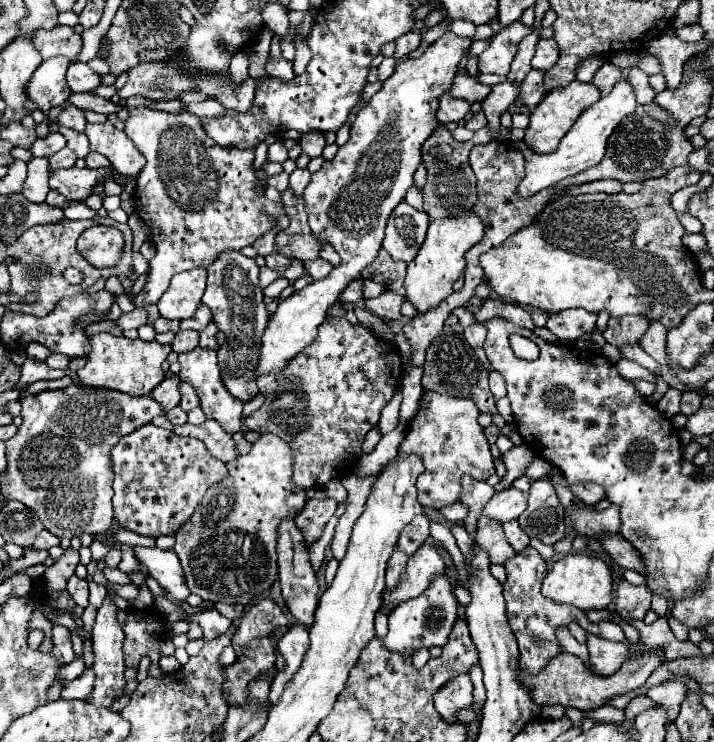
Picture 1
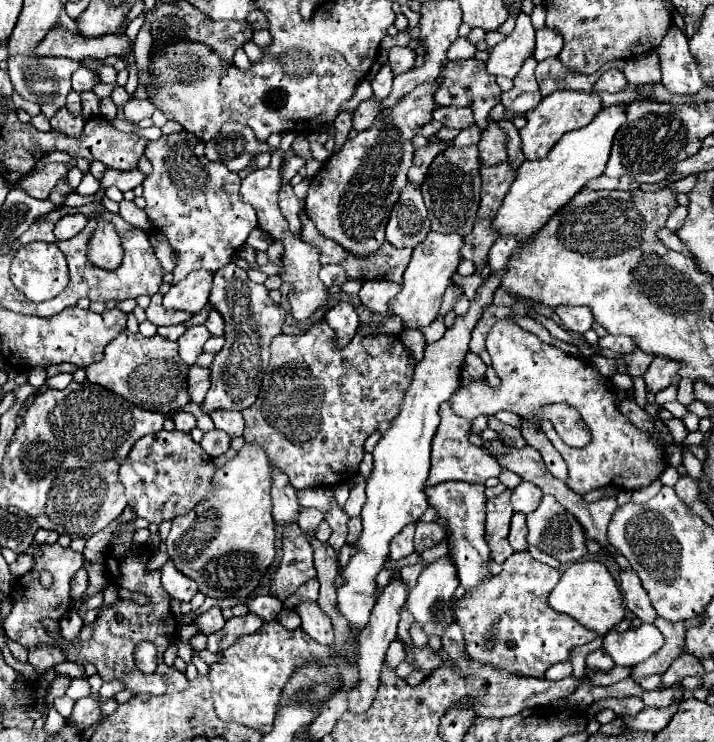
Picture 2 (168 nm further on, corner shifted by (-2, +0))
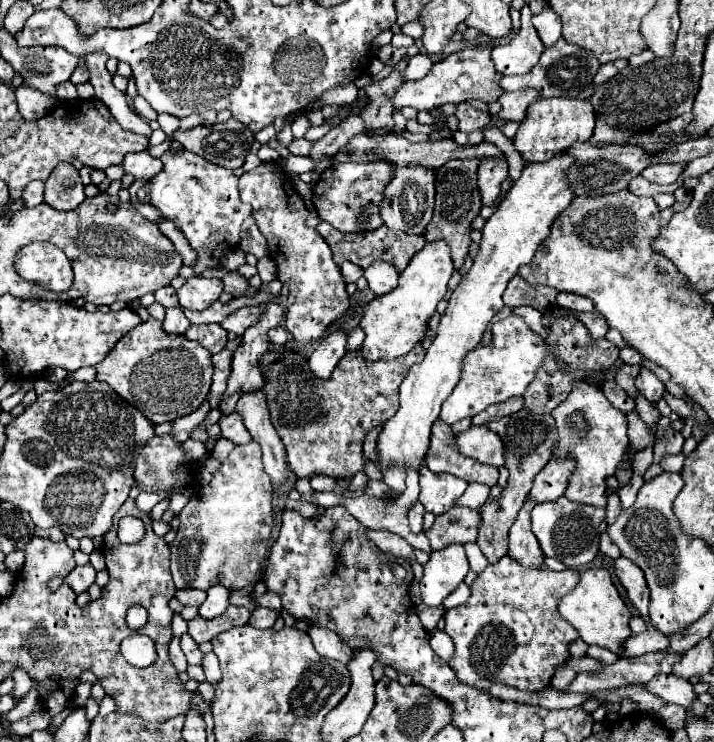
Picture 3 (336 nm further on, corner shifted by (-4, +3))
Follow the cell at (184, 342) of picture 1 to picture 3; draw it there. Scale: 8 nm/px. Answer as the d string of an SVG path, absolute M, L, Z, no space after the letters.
M191 325L185 331L185 337L199 341L211 353L223 351L225 345L227 345L227 341L229 341L227 339L227 331L221 329L221 325Z

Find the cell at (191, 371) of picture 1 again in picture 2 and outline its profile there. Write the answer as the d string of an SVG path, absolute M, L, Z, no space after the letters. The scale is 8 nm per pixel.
M215 410L209 412L211 420L215 422L215 428L227 432L229 436L243 436L243 428L245 428L245 420L241 416L241 412L231 412L231 410Z

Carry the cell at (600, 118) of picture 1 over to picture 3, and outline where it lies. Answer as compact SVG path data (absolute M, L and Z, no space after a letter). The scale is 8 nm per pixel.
M565 151L555 155L551 161L527 165L519 181L499 203L497 211L485 221L473 267L451 293L449 305L441 315L435 339L431 341L425 359L413 365L401 383L399 411L383 425L377 445L381 467L397 465L417 469L423 463L429 449L431 427L439 417L443 401L457 385L463 357L481 341L483 331L489 327L495 313L505 305L501 295L507 283L517 275L521 265L533 261L539 243L549 235L549 225L573 201L573 191L569 189L567 179L569 167L573 167L573 159L565 155Z

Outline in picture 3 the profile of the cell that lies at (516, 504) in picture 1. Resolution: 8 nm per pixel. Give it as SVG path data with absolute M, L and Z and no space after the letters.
M551 457L551 461L541 469L541 473L537 473L529 497L535 503L559 499L565 493L565 489L569 485L569 477L573 475L573 471L575 471L573 457L565 457L565 459Z

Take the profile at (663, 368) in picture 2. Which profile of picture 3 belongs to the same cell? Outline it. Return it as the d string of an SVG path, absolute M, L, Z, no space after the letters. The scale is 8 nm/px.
M641 369L639 377L635 379L635 387L651 403L657 403L665 393L665 385L647 369Z

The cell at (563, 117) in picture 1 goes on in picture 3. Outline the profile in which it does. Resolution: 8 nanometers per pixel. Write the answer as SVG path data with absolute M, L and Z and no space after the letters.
M553 97L553 99L539 99L527 109L525 121L521 121L517 135L513 137L515 149L521 153L525 161L549 161L561 151L571 149L579 141L589 141L595 127L595 113L591 103L585 99L567 99L567 97Z

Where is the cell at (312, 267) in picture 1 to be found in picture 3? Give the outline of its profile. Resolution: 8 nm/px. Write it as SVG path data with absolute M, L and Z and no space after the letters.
M345 261L345 263L341 265L341 273L343 273L343 279L345 279L347 283L355 283L359 277L363 277L363 269L361 269L359 265L349 263L349 261Z

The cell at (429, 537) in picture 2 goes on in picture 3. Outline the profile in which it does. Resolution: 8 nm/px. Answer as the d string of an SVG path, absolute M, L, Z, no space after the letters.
M453 507L449 513L443 513L435 519L435 525L427 531L427 537L431 541L433 551L445 549L453 543L469 543L477 539L481 525L481 515L477 509L467 507Z

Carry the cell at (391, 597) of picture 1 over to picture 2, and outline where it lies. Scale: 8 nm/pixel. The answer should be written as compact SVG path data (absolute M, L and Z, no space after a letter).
M399 576L399 578L393 578L379 594L377 598L377 604L371 612L371 620L369 624L363 628L363 632L359 634L359 682L357 686L351 690L349 694L349 710L351 712L365 712L373 698L375 698L375 692L377 692L377 686L379 686L379 672L381 672L381 666L383 666L383 658L385 658L385 652L389 648L389 642L397 638L397 624L399 624L399 618L401 618L401 608L407 600L407 594L409 594L409 584Z

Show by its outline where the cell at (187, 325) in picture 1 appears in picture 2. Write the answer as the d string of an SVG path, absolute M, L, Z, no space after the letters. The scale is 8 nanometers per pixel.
M209 310L205 326L213 336L223 336L223 318L221 318L221 314L217 310Z

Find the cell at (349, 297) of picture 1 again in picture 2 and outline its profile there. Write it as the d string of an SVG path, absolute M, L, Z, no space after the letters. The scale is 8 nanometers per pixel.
M341 300L337 306L327 310L325 312L325 322L335 330L339 346L347 344L355 336L355 332L359 328L357 312L355 312L353 304L347 302L347 300Z

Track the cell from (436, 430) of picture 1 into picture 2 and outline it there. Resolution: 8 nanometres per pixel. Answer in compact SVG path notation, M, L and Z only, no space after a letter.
M443 402L439 408L441 424L433 436L433 448L431 448L431 472L427 478L425 488L431 488L435 484L447 482L447 480L463 480L463 482L479 482L483 484L491 476L499 476L501 468L493 456L489 456L487 450L477 448L469 442L471 436L471 420L463 420L461 416L455 416L449 402Z

